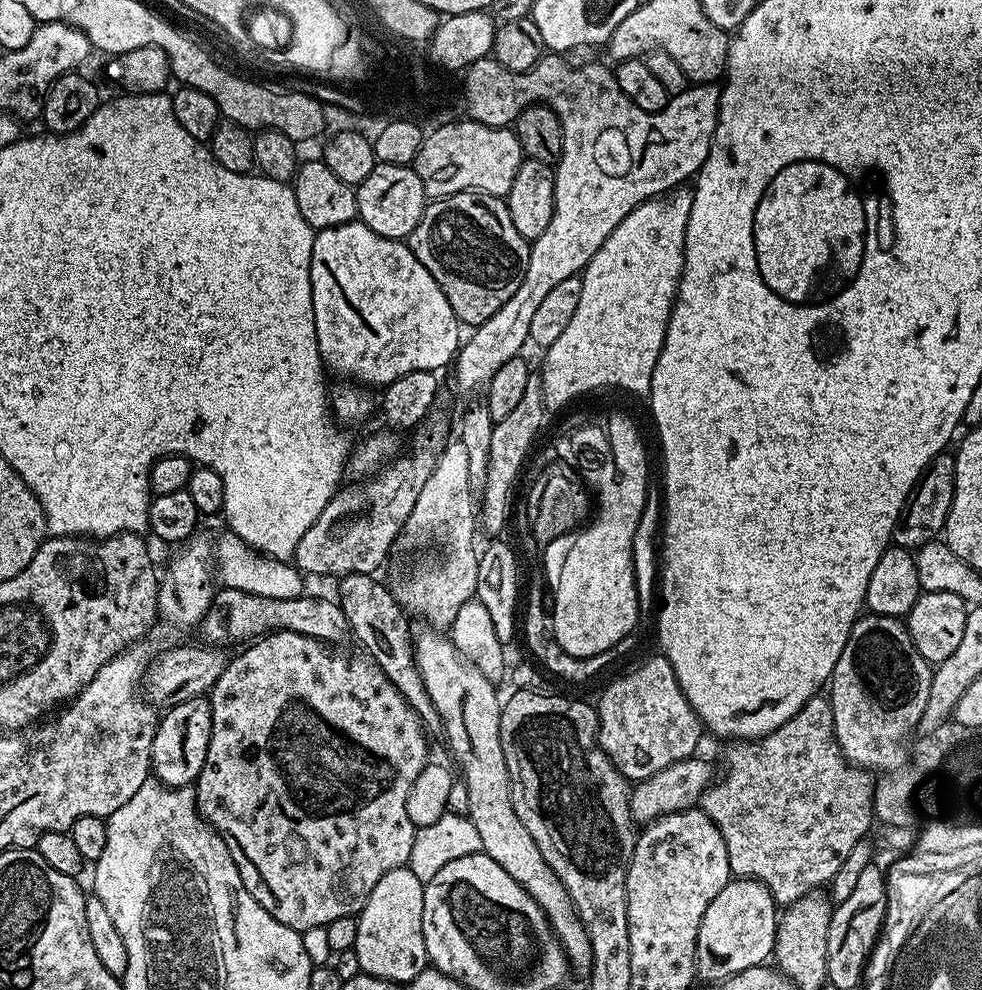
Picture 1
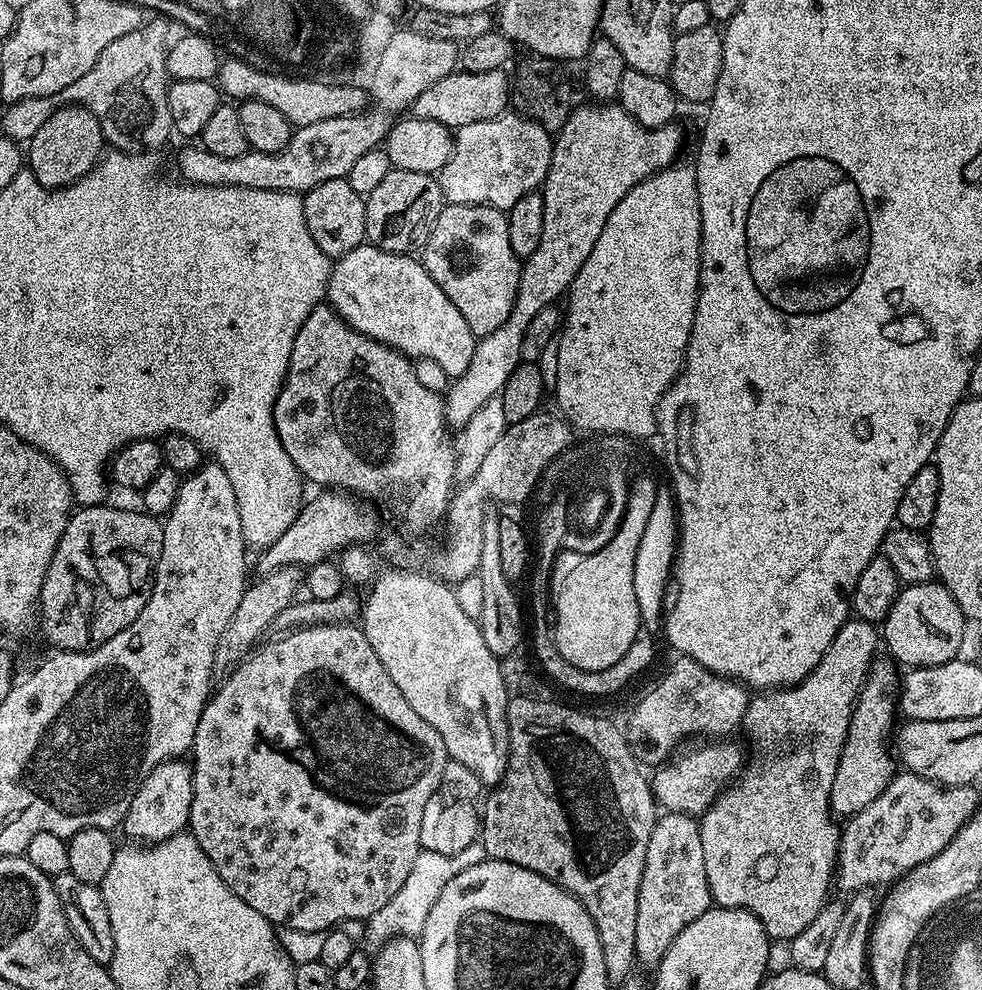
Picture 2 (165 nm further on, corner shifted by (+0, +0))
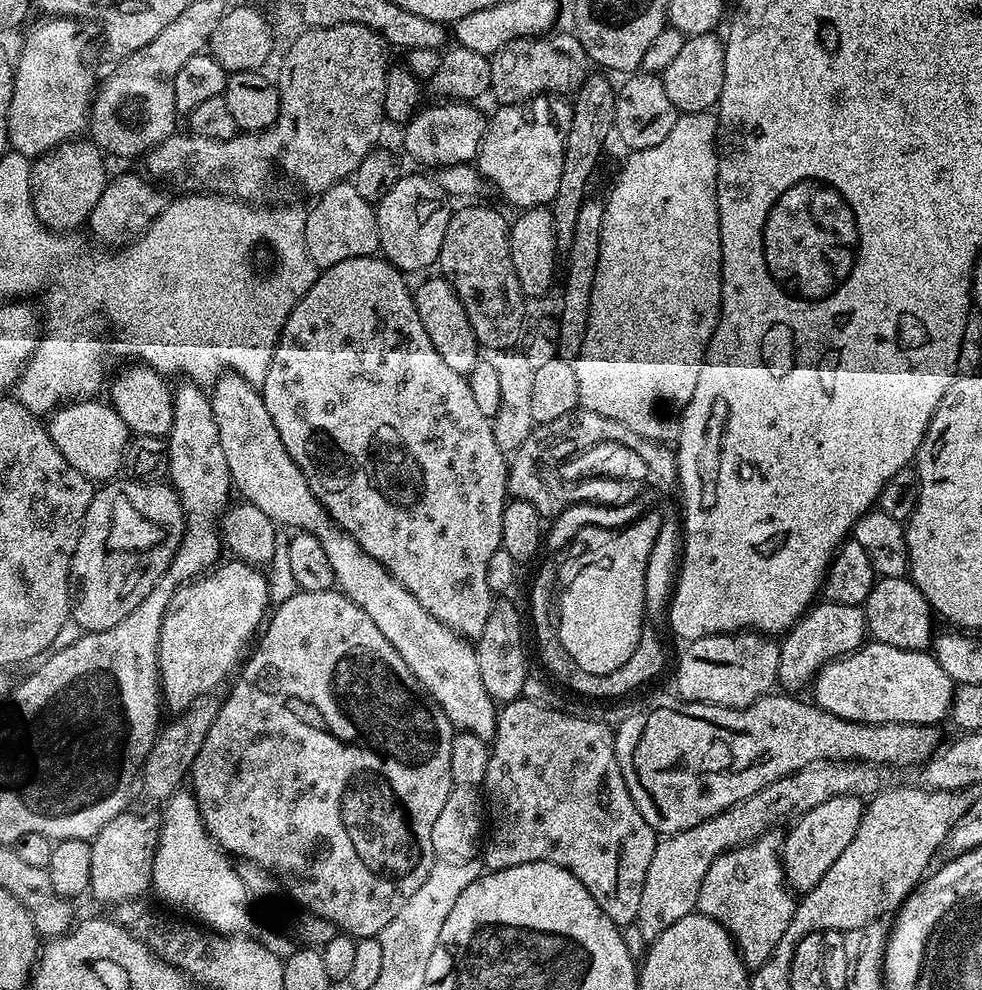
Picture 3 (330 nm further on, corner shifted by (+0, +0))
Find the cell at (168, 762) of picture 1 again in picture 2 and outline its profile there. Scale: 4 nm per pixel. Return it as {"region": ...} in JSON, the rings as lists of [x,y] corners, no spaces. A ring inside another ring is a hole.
{"region":[[[184,758],[163,760],[154,766],[154,770],[150,770],[150,774],[146,774],[142,786],[138,786],[128,813],[124,815],[122,831],[132,839],[129,841],[143,842],[145,845],[160,844],[188,828],[190,802],[193,798],[191,763]]]}

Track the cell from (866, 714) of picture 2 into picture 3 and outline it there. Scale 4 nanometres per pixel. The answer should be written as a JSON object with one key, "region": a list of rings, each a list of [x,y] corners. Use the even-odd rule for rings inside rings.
{"region":[[[835,796],[822,802],[822,806],[805,812],[791,825],[792,830],[782,842],[782,859],[784,875],[797,893],[807,894],[822,882],[830,866],[838,861],[846,846],[854,841],[865,807],[865,801],[859,796]]]}

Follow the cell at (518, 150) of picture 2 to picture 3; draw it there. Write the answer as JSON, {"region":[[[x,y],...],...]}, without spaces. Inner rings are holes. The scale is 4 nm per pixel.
{"region":[[[545,94],[523,104],[505,104],[495,110],[474,161],[476,171],[516,210],[551,205],[554,194],[558,194],[558,182],[562,182],[564,143],[572,128],[571,103]]]}

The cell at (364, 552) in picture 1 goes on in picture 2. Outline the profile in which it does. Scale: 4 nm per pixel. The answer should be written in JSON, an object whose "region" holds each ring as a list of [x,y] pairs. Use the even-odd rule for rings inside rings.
{"region":[[[291,564],[256,579],[260,580],[253,579],[245,587],[242,602],[238,602],[238,610],[234,610],[234,618],[230,618],[230,626],[226,626],[226,630],[218,638],[218,646],[214,650],[214,669],[217,673],[227,674],[241,663],[249,649],[257,643],[255,640],[268,627],[271,629],[282,610],[297,599],[302,583],[302,572],[297,565]]]}

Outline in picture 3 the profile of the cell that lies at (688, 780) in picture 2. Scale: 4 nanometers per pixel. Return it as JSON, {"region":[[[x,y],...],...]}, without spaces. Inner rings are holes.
{"region":[[[776,695],[763,696],[761,700],[745,708],[727,708],[717,704],[697,704],[690,700],[676,698],[673,699],[673,704],[660,704],[657,708],[650,709],[649,712],[631,714],[618,725],[614,735],[616,737],[616,757],[620,763],[620,773],[622,778],[626,778],[626,790],[630,790],[630,798],[634,802],[634,806],[638,806],[638,814],[642,814],[642,818],[646,818],[646,822],[650,827],[658,834],[671,834],[682,830],[690,830],[690,826],[698,826],[702,822],[706,822],[726,810],[730,810],[738,802],[750,798],[750,794],[758,794],[758,790],[762,790],[766,786],[770,786],[774,782],[794,774],[798,770],[808,768],[811,764],[859,762],[877,766],[889,764],[892,768],[908,768],[911,764],[916,764],[915,766],[923,765],[924,761],[930,760],[937,755],[938,749],[941,747],[939,732],[941,729],[930,724],[859,724],[858,722],[850,722],[846,718],[838,718],[838,714],[822,710],[814,702],[808,701],[807,704],[804,700],[796,700],[800,698],[795,695]]]}

